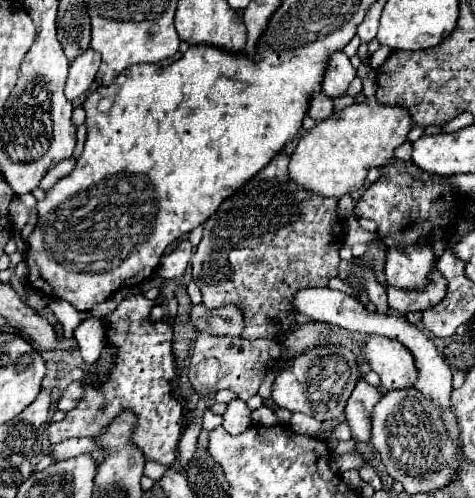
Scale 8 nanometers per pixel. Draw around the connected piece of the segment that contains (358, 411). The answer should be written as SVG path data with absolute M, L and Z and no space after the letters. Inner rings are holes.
M364 379L358 381L346 405L346 421L352 429L352 439L370 441L370 415L374 405L382 399L384 391L380 387L368 385Z

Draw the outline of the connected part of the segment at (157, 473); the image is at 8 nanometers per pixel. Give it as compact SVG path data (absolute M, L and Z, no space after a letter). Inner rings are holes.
M146 459L144 475L146 475L146 477L150 477L152 481L160 481L160 479L162 479L162 473L166 473L166 469L170 469L170 467L168 467L168 465L162 465L162 463L156 463L156 461Z

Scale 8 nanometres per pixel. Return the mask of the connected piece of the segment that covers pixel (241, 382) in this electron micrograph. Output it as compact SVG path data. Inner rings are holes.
M200 333L196 343L194 343L194 357L190 361L190 383L196 393L200 395L210 395L220 389L230 389L234 391L242 401L254 397L258 393L258 387L262 379L266 377L268 369L274 365L274 361L280 359L280 343L274 339L240 339L240 337L230 337L230 335L210 335L210 333ZM208 357L216 357L220 361L220 377L214 387L202 387L196 381L196 365Z

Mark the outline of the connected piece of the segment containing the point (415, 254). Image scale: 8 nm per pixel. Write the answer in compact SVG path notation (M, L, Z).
M414 245L414 249L406 249L406 253L388 249L384 263L386 283L400 289L420 289L428 281L434 259L430 245Z

